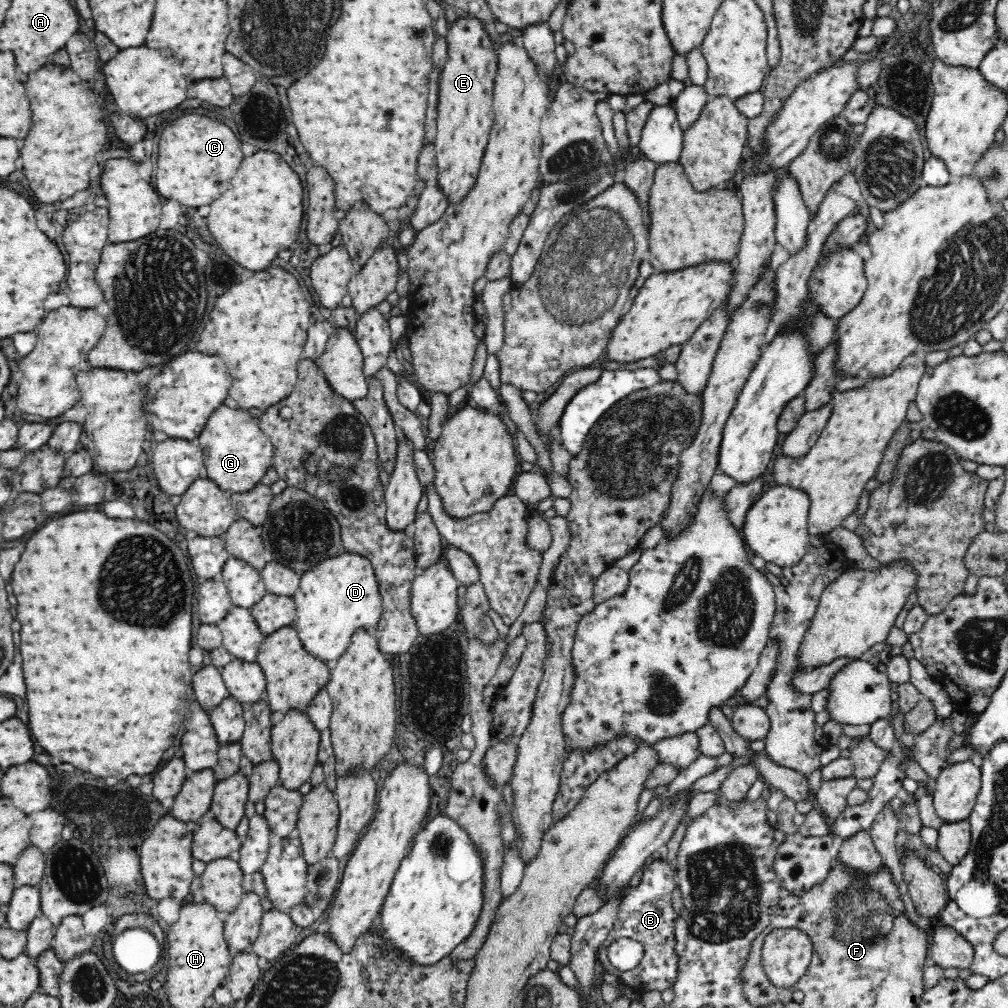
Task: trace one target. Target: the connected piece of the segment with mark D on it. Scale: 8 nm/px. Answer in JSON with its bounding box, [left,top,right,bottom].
[292,550,382,665]

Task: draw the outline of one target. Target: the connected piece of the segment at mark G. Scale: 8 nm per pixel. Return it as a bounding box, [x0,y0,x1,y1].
[200,406,274,493]

